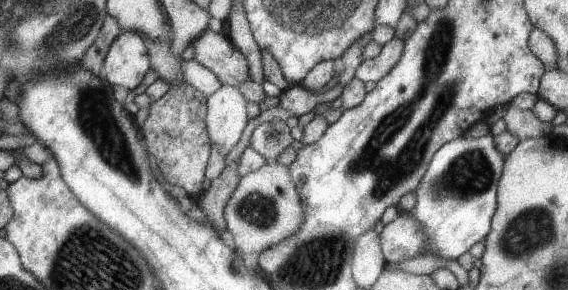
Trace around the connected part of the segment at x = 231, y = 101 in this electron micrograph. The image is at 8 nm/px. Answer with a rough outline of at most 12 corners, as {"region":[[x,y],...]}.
{"region":[[222,84],[208,99],[212,145],[228,155],[249,122],[245,95]]}

